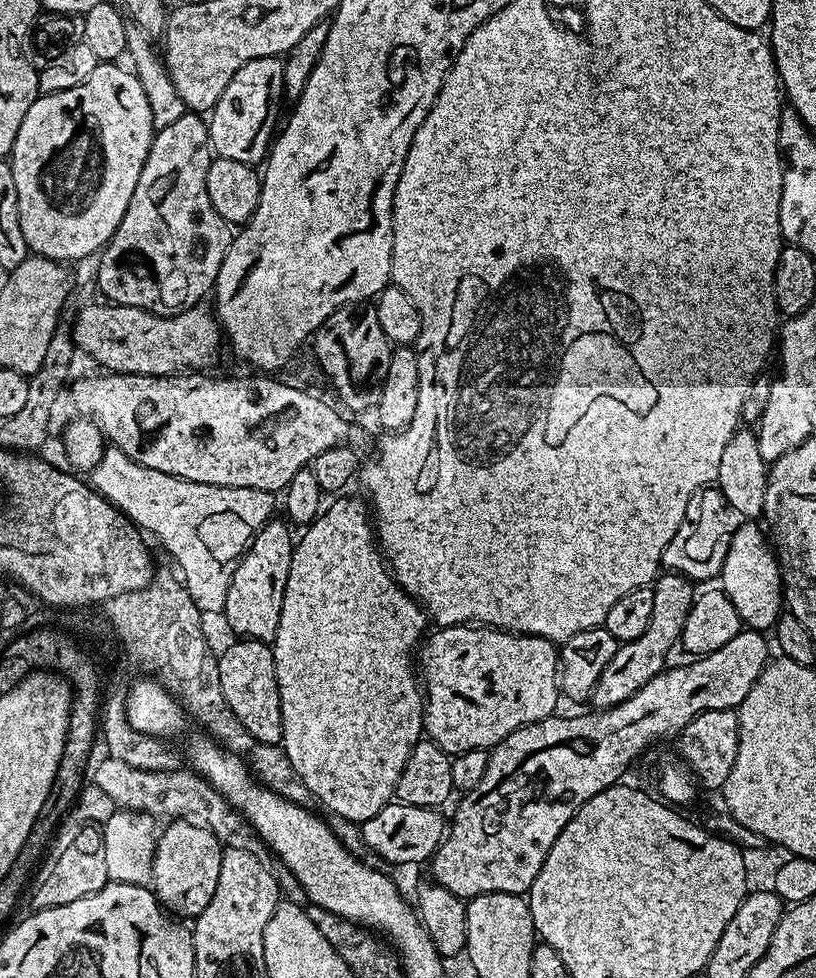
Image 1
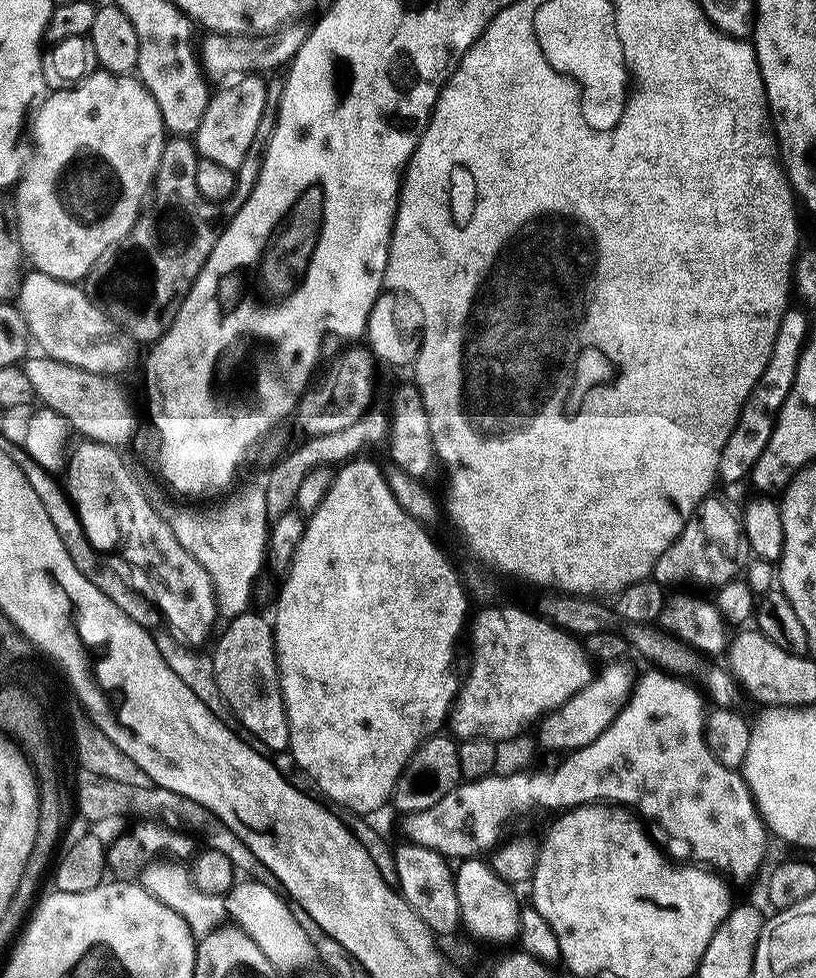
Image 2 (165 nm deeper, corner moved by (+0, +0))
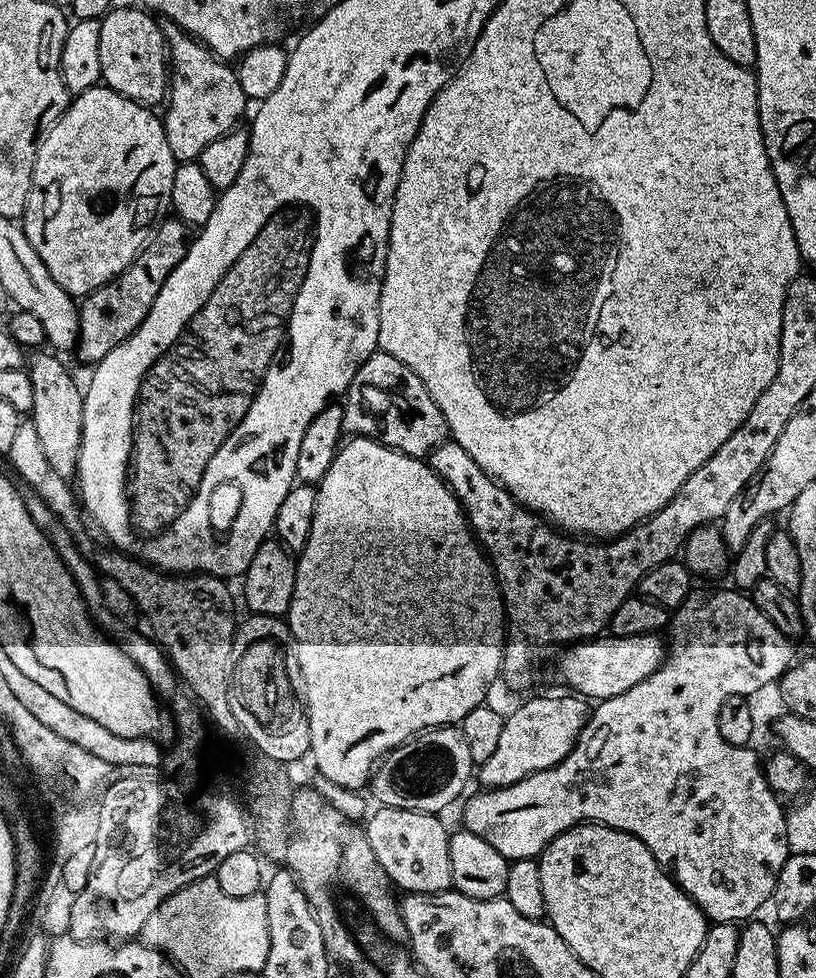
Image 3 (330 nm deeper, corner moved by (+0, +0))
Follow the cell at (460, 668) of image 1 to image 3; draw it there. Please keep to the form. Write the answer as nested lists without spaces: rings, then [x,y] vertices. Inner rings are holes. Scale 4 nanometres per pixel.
[[[656,634],[647,636],[622,636],[619,638],[593,638],[585,640],[578,644],[565,647],[564,652],[560,656],[560,676],[569,684],[573,693],[579,694],[581,697],[587,698],[592,702],[601,700],[609,700],[618,694],[626,694],[626,690],[630,690],[630,686],[638,686],[638,682],[642,682],[646,678],[650,678],[650,674],[654,674],[659,670],[660,665],[664,663],[666,655],[666,644],[660,641],[661,637]]]

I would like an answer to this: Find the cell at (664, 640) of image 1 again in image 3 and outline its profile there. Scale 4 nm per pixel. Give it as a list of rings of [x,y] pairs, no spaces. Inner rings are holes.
[[[567,695],[536,696],[505,715],[498,747],[478,768],[478,780],[480,776],[481,782],[484,783],[481,785],[485,789],[505,788],[526,778],[531,772],[552,768],[568,757],[580,732],[588,723],[590,704],[579,695]]]

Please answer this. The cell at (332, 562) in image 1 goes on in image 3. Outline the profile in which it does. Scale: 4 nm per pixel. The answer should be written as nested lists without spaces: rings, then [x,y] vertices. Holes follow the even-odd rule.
[[[365,436],[351,437],[339,445],[330,470],[320,480],[316,494],[314,522],[306,546],[298,553],[294,598],[288,607],[286,623],[296,640],[296,657],[300,667],[300,682],[304,703],[308,705],[310,722],[311,759],[316,759],[315,771],[338,786],[360,790],[371,781],[377,764],[390,750],[406,743],[418,732],[430,728],[459,725],[479,704],[489,698],[492,683],[498,680],[504,667],[506,617],[500,585],[492,572],[488,557],[478,547],[468,526],[464,507],[444,485],[442,478],[419,456],[407,456]]]

